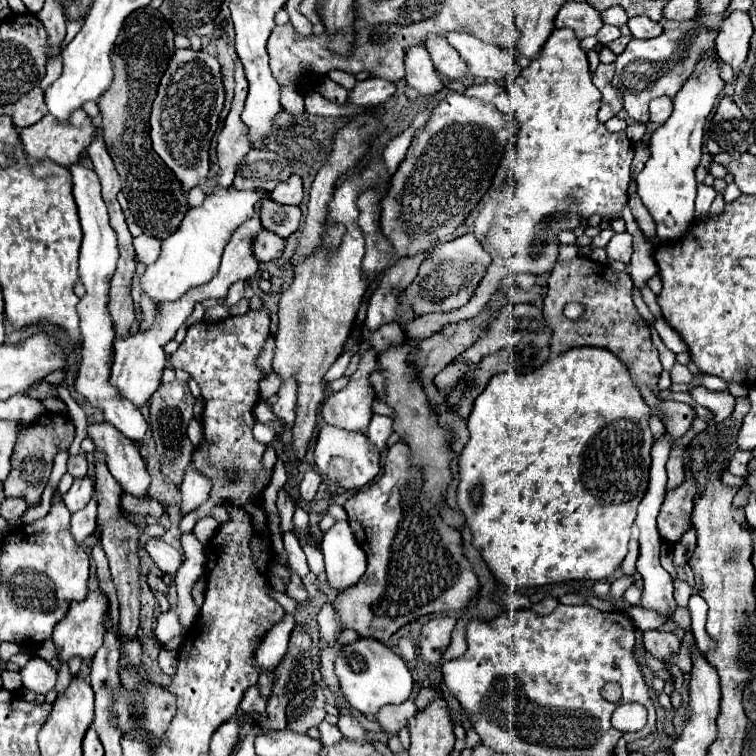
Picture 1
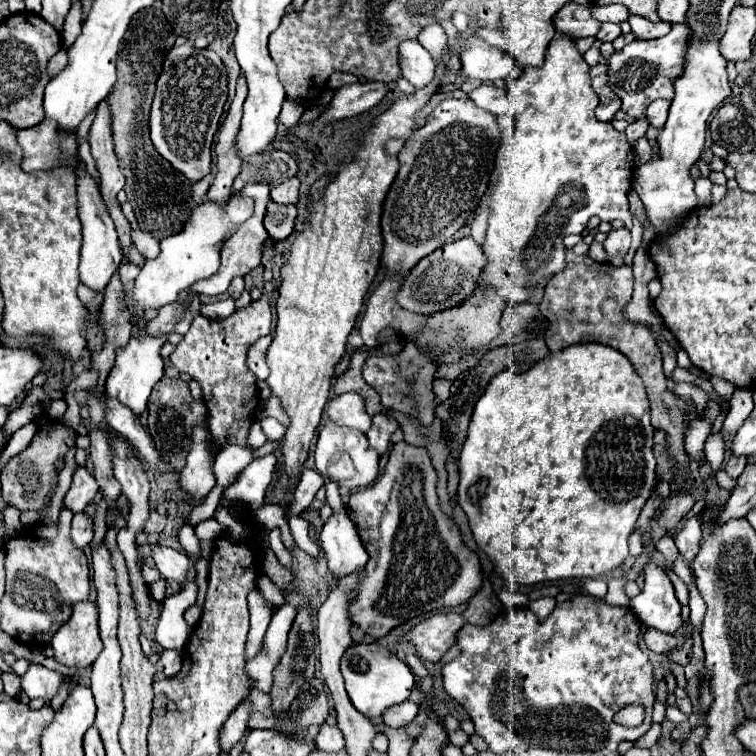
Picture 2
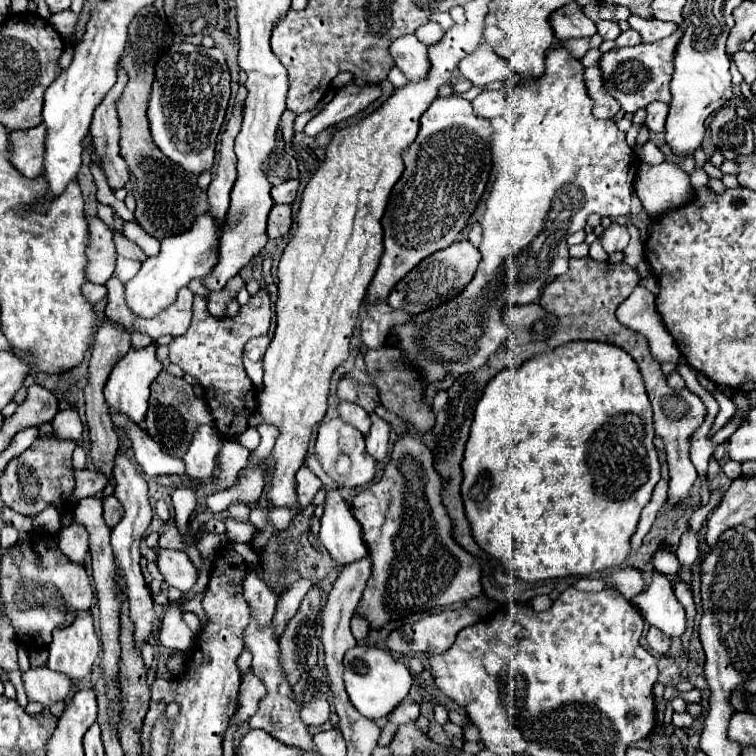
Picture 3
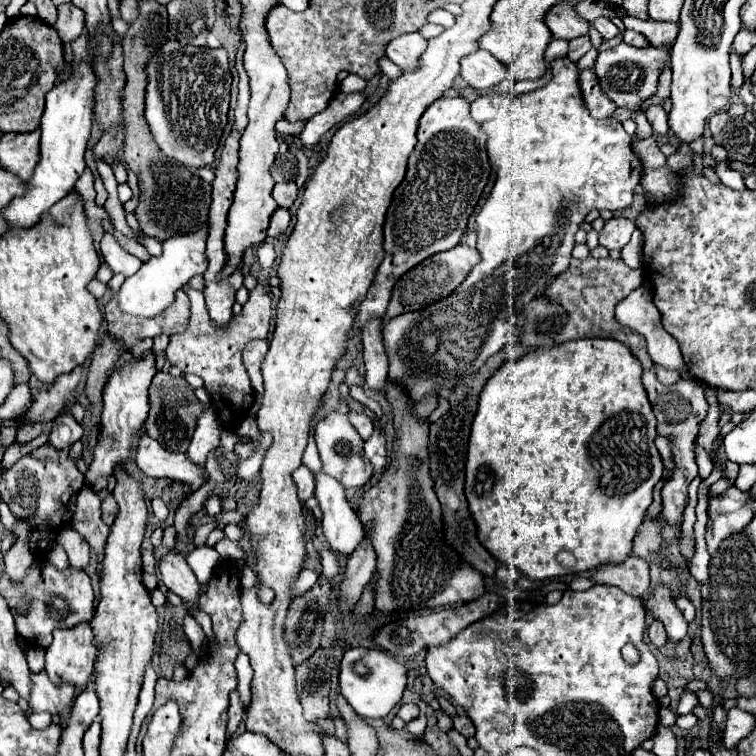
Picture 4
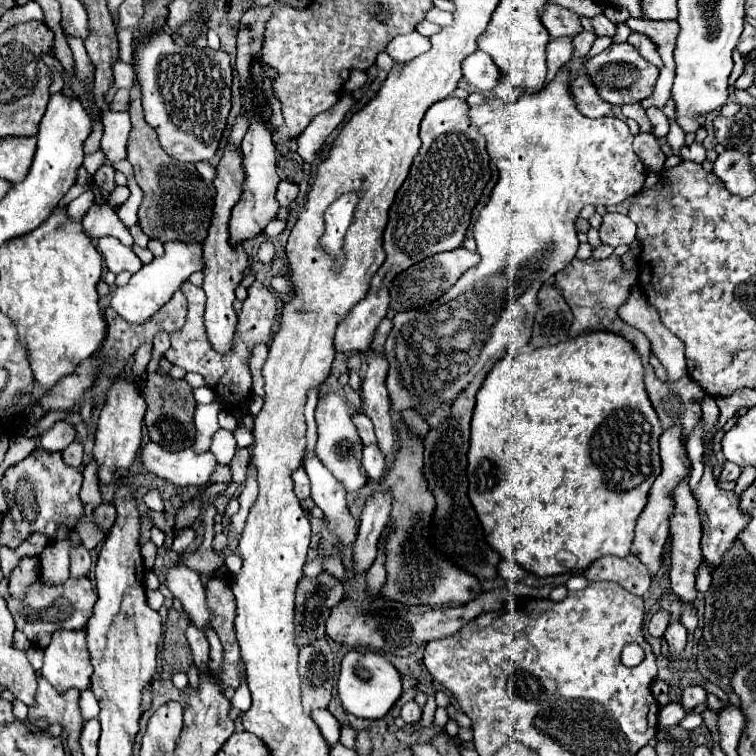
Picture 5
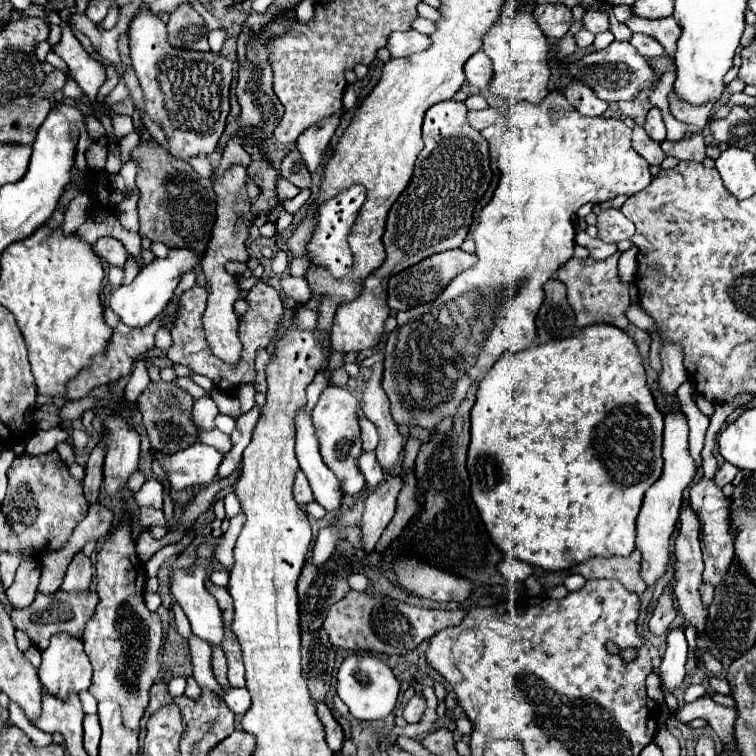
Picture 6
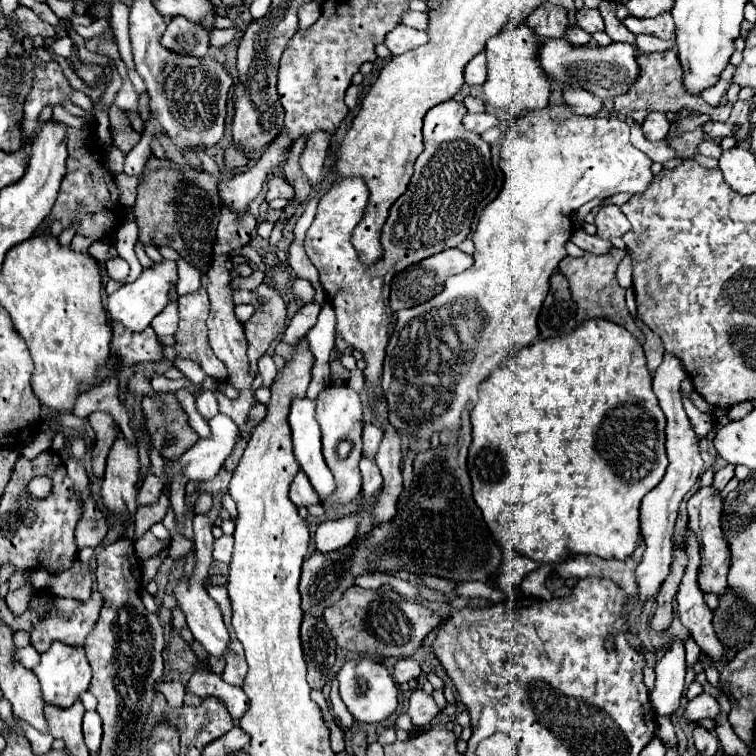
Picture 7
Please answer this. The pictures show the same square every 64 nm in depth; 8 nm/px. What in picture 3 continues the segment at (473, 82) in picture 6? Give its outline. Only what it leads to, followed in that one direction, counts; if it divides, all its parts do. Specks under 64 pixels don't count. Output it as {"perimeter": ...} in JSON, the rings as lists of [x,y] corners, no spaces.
{"perimeter":[[[480,42],[478,50],[474,50],[470,56],[462,58],[458,64],[460,74],[470,80],[474,86],[486,86],[496,80],[509,80],[514,72],[510,62],[500,58],[488,42]]]}

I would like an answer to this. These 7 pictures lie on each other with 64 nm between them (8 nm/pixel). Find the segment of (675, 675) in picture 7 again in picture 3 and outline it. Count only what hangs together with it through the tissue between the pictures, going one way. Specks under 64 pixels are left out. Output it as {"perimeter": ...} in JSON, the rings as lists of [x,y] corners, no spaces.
{"perimeter":[[[654,570],[652,582],[644,592],[634,596],[630,600],[638,612],[646,618],[650,626],[660,628],[664,634],[670,636],[682,636],[686,630],[686,614],[682,604],[674,596],[674,588],[670,580]]]}

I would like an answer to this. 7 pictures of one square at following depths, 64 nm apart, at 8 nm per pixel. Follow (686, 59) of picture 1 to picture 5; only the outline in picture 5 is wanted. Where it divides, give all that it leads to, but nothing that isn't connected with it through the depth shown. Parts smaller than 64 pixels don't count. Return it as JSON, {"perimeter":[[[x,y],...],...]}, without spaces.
{"perimeter":[[[628,42],[610,44],[610,48],[606,48],[598,56],[584,62],[584,68],[586,68],[588,76],[592,78],[592,82],[596,84],[600,96],[606,102],[616,104],[616,106],[634,104],[634,102],[642,102],[644,98],[648,98],[652,94],[656,78],[660,74],[660,70],[654,64],[650,64],[646,58],[642,58],[640,52],[634,46],[630,46]]]}

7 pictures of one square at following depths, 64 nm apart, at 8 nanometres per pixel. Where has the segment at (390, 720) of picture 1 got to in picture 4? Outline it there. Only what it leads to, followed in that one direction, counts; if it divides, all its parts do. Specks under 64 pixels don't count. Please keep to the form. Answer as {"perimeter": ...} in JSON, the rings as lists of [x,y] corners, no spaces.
{"perimeter":[[[402,704],[396,716],[402,718],[404,722],[410,722],[410,720],[418,718],[418,706],[416,706],[416,704]]]}

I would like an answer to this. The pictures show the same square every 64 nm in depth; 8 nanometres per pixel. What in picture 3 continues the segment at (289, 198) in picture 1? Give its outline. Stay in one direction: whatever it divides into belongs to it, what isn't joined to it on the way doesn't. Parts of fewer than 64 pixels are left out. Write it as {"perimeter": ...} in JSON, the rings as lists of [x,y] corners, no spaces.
{"perimeter":[[[286,180],[280,186],[274,186],[272,188],[272,200],[276,204],[292,204],[296,200],[298,186],[300,186],[300,180]]]}

